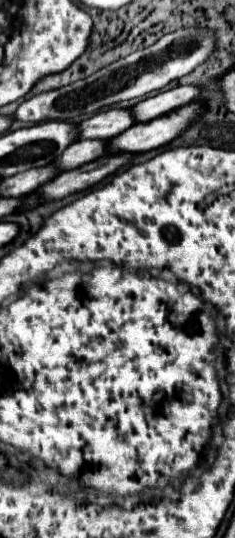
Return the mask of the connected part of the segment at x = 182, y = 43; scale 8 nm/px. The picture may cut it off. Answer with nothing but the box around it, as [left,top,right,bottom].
[16,27,214,123]

